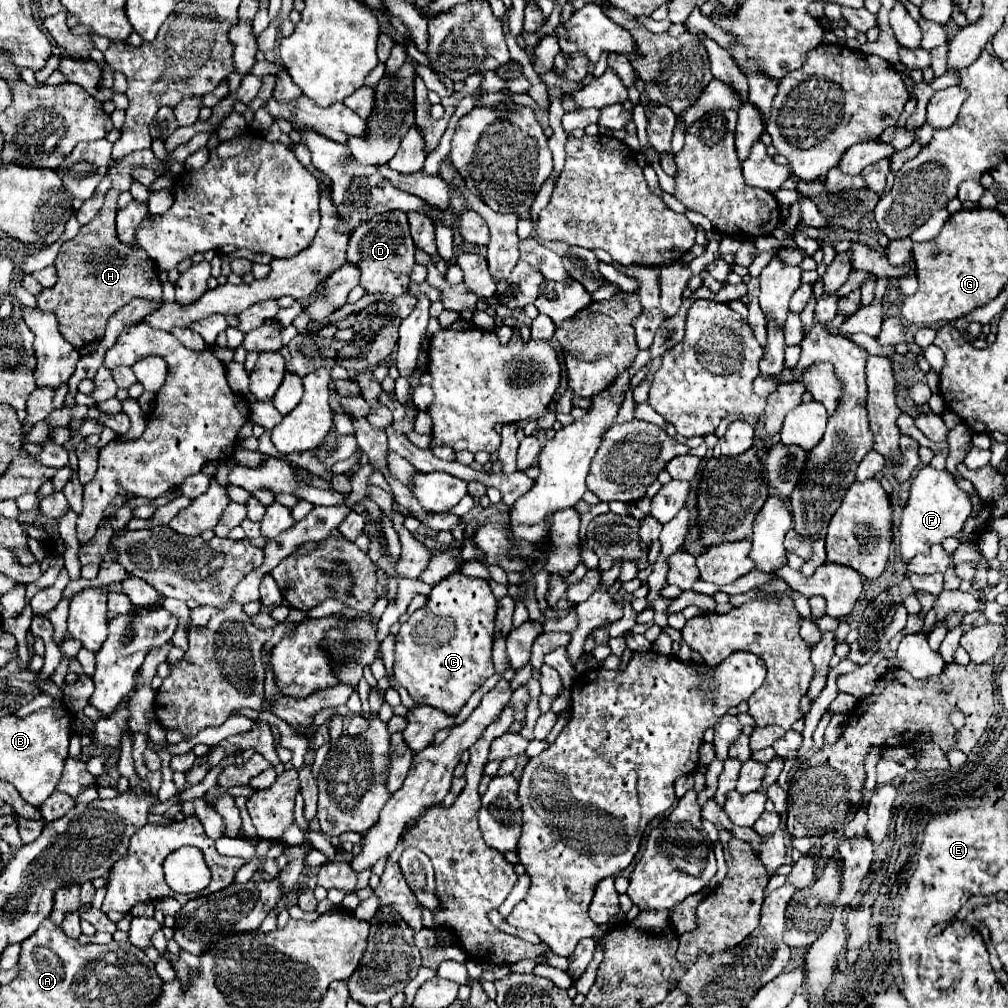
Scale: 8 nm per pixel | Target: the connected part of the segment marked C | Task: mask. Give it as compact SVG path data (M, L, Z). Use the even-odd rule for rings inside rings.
M453 574L433 586L427 606L401 624L395 644L395 676L417 704L427 704L457 716L469 696L495 674L491 644L497 600L481 578Z

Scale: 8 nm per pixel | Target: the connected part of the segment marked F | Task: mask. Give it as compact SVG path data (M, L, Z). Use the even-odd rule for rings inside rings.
M931 466L921 468L913 478L909 500L903 508L899 526L899 546L903 564L907 564L915 554L927 552L929 546L941 544L949 536L957 536L963 530L963 524L969 518L969 514L971 514L971 500L955 484L955 478L947 470L935 470Z

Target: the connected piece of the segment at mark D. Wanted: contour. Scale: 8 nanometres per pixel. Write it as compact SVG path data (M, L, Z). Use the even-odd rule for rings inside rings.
M397 210L397 212L373 216L369 222L361 224L353 232L347 248L347 262L353 262L361 268L361 286L369 294L387 292L401 296L407 292L409 286L409 272L415 264L413 254L415 254L415 244L411 242L407 214Z

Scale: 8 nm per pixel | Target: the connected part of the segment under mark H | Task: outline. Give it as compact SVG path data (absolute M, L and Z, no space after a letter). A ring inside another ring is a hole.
M151 150L131 152L125 160L113 160L108 173L111 188L105 194L105 202L97 216L81 226L79 234L65 242L57 254L55 268L59 280L53 288L37 294L37 306L41 310L49 310L59 320L59 332L63 338L75 348L83 348L95 340L101 340L105 334L107 320L133 298L145 298L153 302L161 302L161 282L159 272L153 260L145 256L141 248L129 248L121 244L115 232L115 214L117 214L117 196L131 187L131 166L155 166L155 154Z

